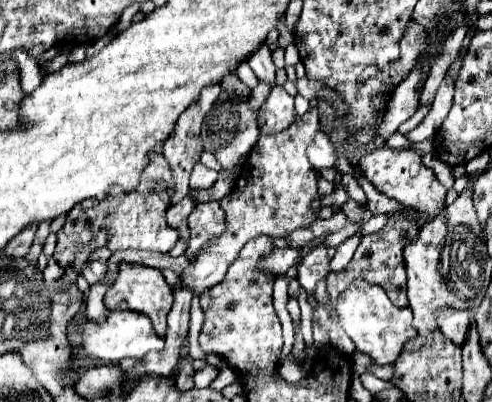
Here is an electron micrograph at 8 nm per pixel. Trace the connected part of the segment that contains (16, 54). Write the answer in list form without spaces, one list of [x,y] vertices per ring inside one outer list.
[[[18,49],[9,54],[18,63],[20,70],[20,85],[25,94],[35,91],[43,80],[41,68],[37,61],[30,57],[24,49]]]

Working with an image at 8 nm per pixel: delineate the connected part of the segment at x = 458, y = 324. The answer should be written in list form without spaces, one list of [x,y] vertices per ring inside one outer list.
[[[444,307],[444,309],[438,311],[436,321],[438,321],[440,331],[450,341],[454,341],[456,345],[462,345],[464,343],[466,333],[468,333],[468,327],[470,327],[470,313],[468,311],[456,311],[456,309],[450,309],[448,311],[448,307]]]

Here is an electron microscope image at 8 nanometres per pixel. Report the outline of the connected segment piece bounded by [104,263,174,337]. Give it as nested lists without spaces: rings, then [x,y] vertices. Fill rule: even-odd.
[[[122,263],[120,265],[120,271],[118,271],[118,279],[114,281],[114,285],[106,291],[106,297],[104,297],[104,305],[106,309],[110,311],[122,311],[122,309],[130,309],[130,311],[138,311],[138,313],[144,313],[150,317],[152,325],[154,325],[154,331],[164,337],[166,335],[166,315],[170,311],[174,303],[174,297],[172,297],[172,287],[166,283],[164,275],[154,269],[154,267],[146,267],[146,265],[128,265],[128,263]]]

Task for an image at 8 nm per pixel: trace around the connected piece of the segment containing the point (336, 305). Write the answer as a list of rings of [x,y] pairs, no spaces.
[[[354,279],[352,285],[336,301],[330,301],[328,307],[336,309],[338,321],[342,329],[346,331],[346,335],[354,341],[356,349],[370,355],[372,361],[378,365],[394,363],[404,343],[416,335],[416,329],[412,325],[410,307],[398,309],[396,305],[392,305],[392,301],[388,299],[382,287],[372,285],[364,279]]]

